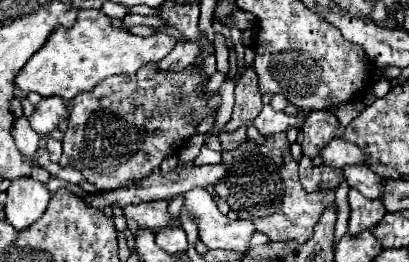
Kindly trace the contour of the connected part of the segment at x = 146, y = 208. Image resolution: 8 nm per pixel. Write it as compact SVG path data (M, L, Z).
M166 200L130 204L130 206L124 208L124 218L126 218L126 220L134 220L140 228L148 228L148 230L152 230L154 234L156 234L160 228L180 226L180 222L176 222L174 218L170 218L166 206L168 206Z

